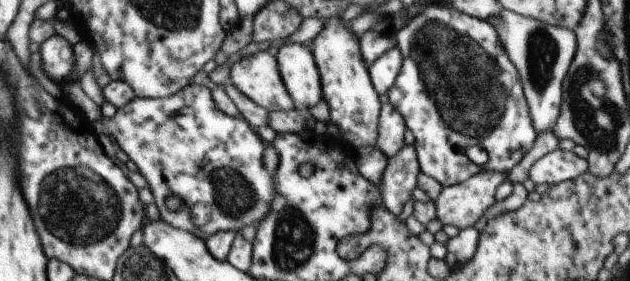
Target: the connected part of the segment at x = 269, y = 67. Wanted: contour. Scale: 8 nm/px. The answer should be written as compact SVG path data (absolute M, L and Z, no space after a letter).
M269 50L258 51L253 55L242 58L240 61L234 62L230 69L230 80L240 93L246 95L248 99L254 101L260 107L264 107L269 112L292 111L296 109L290 93L288 93L282 81L276 56L272 56Z

